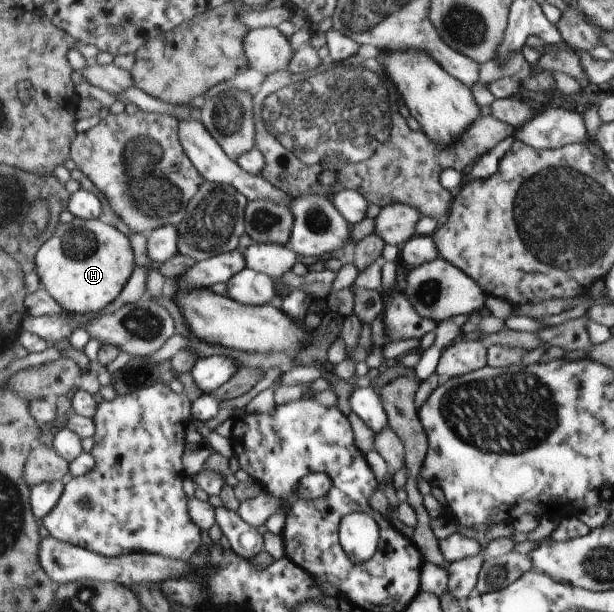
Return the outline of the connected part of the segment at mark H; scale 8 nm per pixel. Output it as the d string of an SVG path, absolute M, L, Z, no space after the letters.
M75 218L61 223L35 257L48 293L71 313L98 314L121 295L136 267L130 239L102 221Z

